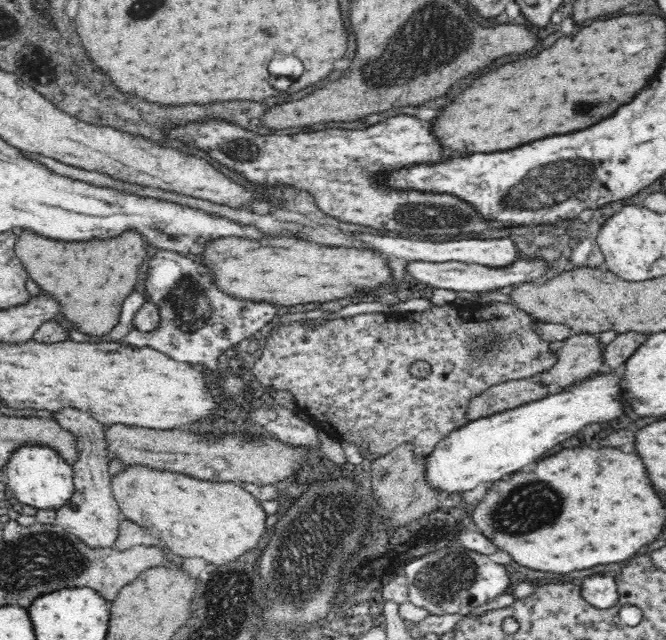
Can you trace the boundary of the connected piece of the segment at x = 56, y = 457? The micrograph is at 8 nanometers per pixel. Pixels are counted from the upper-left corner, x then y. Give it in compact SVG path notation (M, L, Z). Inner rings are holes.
M22 441L21 444L12 448L4 464L7 484L15 494L14 499L37 509L57 509L62 506L72 496L71 465L50 446L31 444L30 441Z

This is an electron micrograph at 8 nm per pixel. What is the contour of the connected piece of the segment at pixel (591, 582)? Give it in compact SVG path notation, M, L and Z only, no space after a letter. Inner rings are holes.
M584 576L579 592L582 599L596 608L608 608L609 605L616 604L616 582L612 576Z

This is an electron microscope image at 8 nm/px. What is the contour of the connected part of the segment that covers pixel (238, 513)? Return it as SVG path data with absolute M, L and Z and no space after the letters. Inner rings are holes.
M130 464L110 477L110 492L116 501L121 518L130 520L153 532L160 546L167 546L174 554L184 558L206 558L214 564L226 564L242 552L256 548L264 534L264 512L254 498L236 484L198 480L182 472L156 470L142 464Z

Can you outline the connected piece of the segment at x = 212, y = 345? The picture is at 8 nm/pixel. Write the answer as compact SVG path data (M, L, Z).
M159 249L153 256L149 262L146 289L150 293L153 303L160 310L159 327L150 332L142 332L136 328L130 330L122 338L122 342L130 344L130 346L138 346L138 348L150 347L170 356L172 360L180 360L180 362L204 364L207 367L215 368L218 365L218 359L223 354L236 345L245 344L257 330L272 324L277 319L276 306L259 301L238 300L224 295L218 291L213 280L209 279L208 273L196 266L191 255L185 256L175 251Z

